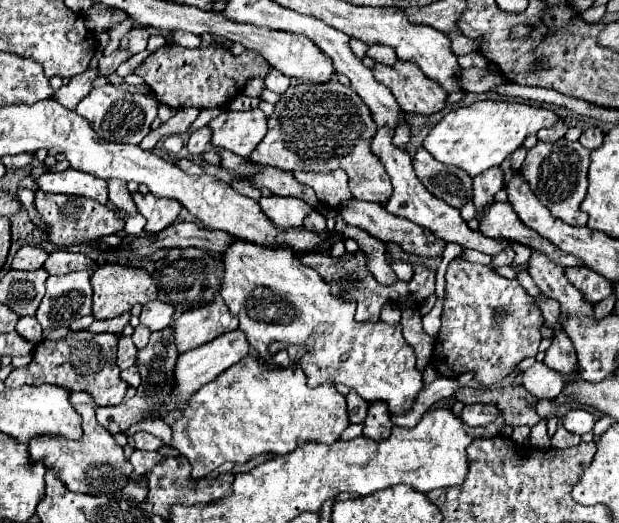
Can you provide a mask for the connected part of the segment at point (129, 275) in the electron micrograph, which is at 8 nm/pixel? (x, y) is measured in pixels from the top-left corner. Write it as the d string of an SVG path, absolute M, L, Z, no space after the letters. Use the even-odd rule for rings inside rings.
M105 263L99 265L97 271L91 275L93 287L93 317L95 319L113 319L125 311L129 311L135 303L147 303L157 299L157 287L151 275L143 267L119 265L119 263Z

